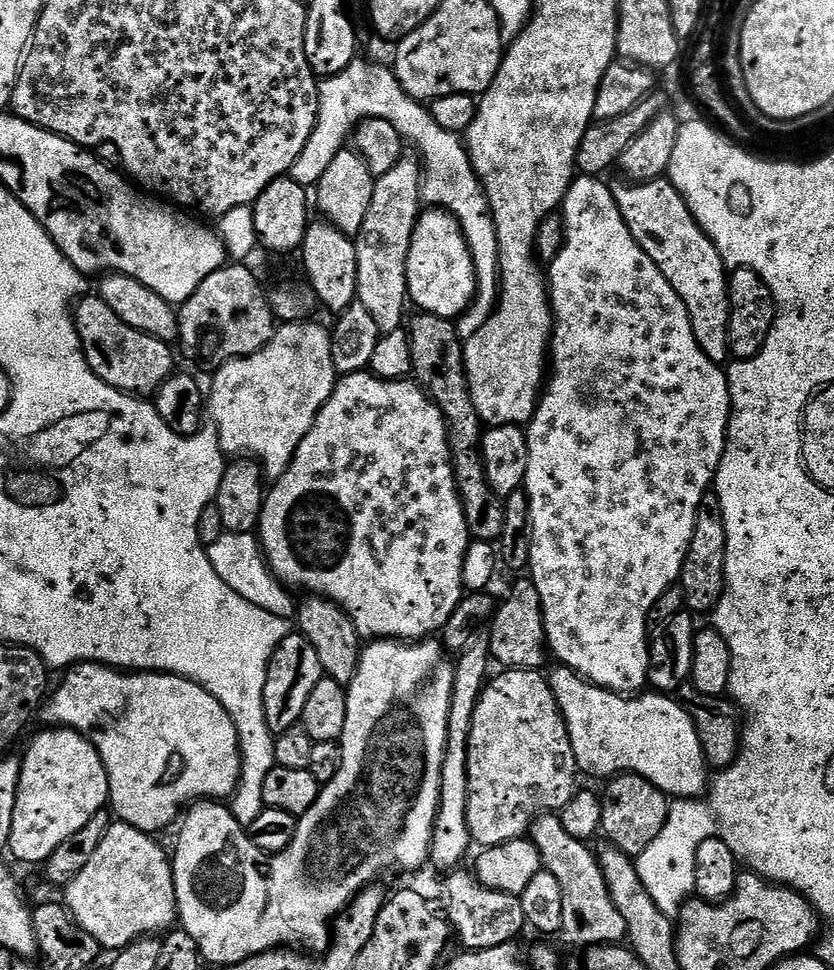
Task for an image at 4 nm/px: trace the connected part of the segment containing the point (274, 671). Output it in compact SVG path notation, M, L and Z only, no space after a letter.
M289 634L285 640L274 650L270 658L270 666L266 674L266 722L274 734L279 734L297 727L304 719L306 702L314 686L325 679L322 662L318 662L318 654L314 646L302 635Z

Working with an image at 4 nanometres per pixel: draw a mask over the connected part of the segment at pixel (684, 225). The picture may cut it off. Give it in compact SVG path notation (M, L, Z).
M620 178L617 184L611 185L614 202L618 202L618 210L622 210L622 218L626 218L626 226L630 226L630 234L654 258L658 270L674 286L678 298L686 306L690 314L690 322L694 330L694 338L698 338L698 346L718 365L727 365L730 360L728 351L728 277L720 251L714 242L698 226L694 214L690 214L688 204L678 194L671 180L661 178L645 184L634 184Z

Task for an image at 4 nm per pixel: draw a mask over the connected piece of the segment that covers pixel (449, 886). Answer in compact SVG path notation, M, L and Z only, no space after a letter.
M452 870L447 873L448 881L444 884L444 892L448 895L448 920L452 923L457 938L464 943L463 947L474 952L481 952L494 946L513 943L517 939L516 935L522 930L525 931L526 928L519 896L499 892L496 888L484 888L474 879L471 871L460 871Z

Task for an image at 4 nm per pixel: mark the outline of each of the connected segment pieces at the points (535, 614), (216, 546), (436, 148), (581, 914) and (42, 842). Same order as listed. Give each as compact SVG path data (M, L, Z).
M520 578L508 592L504 601L499 601L490 621L486 643L493 661L496 660L505 669L526 668L540 670L545 666L544 659L549 659L548 636L544 632L544 615L542 614L542 598L538 598L538 590L530 578Z
M224 532L223 536L218 538L218 541L210 545L207 545L206 554L207 554L207 557L210 558L210 564L213 566L214 570L217 571L218 576L222 578L222 582L230 586L230 588L234 590L234 592L238 594L239 597L245 598L245 600L250 602L251 605L259 606L261 607L262 610L269 611L270 614L275 614L278 617L282 617L287 620L293 619L295 617L295 609L296 609L295 599L292 600L289 598L289 596L291 596L289 594L289 591L286 588L284 588L284 586L280 583L277 577L274 576L273 573L271 572L271 569L268 566L267 560L265 559L263 555L263 549L260 548L259 546L259 537L255 533L253 532Z
M363 58L352 61L346 70L333 76L325 76L319 81L320 109L314 130L302 150L302 154L294 162L290 173L293 180L302 185L312 186L318 180L319 162L333 160L345 147L344 139L355 133L356 125L363 120L385 120L398 130L398 134L409 145L412 144L418 153L423 169L422 200L425 205L442 208L452 213L460 222L461 230L468 240L476 267L476 295L471 304L455 321L456 332L460 339L467 340L496 311L500 283L500 251L498 250L498 234L495 222L489 212L487 195L479 177L475 174L468 149L461 137L454 132L442 130L438 122L434 122L431 111L421 101L410 98L406 90L398 82L395 71L391 67L383 68L380 64L367 64Z
M545 814L536 817L530 829L530 838L538 846L538 854L544 863L543 871L558 878L562 886L562 926L558 936L568 944L577 944L581 950L593 944L614 944L626 937L626 922L614 906L606 878L602 874L596 854L585 841L570 838L559 815Z
M48 726L28 744L20 760L7 851L24 864L43 865L94 814L109 803L108 772L96 747L72 728Z

